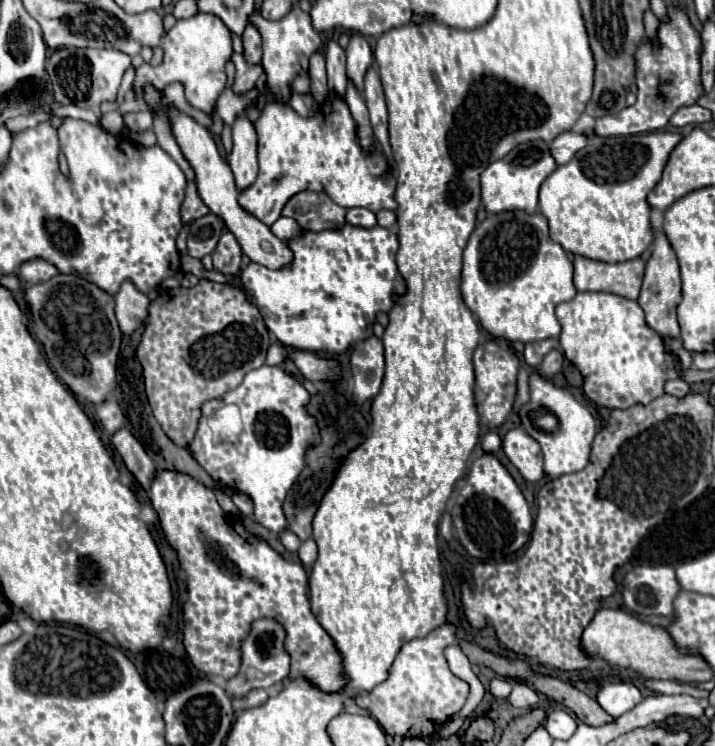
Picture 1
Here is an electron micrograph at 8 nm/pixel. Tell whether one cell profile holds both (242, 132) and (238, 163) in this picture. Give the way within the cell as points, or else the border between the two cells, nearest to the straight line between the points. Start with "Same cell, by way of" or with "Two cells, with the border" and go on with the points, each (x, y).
Same cell, by way of (235, 162)

